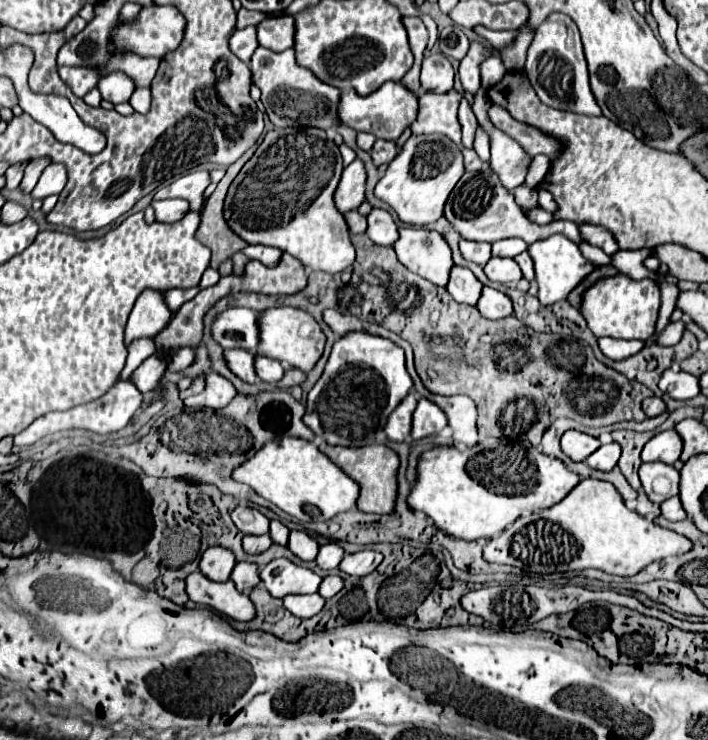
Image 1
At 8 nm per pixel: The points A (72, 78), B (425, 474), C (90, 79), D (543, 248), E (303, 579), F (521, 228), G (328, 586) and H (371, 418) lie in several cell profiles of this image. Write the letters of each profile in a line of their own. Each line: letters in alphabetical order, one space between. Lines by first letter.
A C
B
D
E
F
G
H

